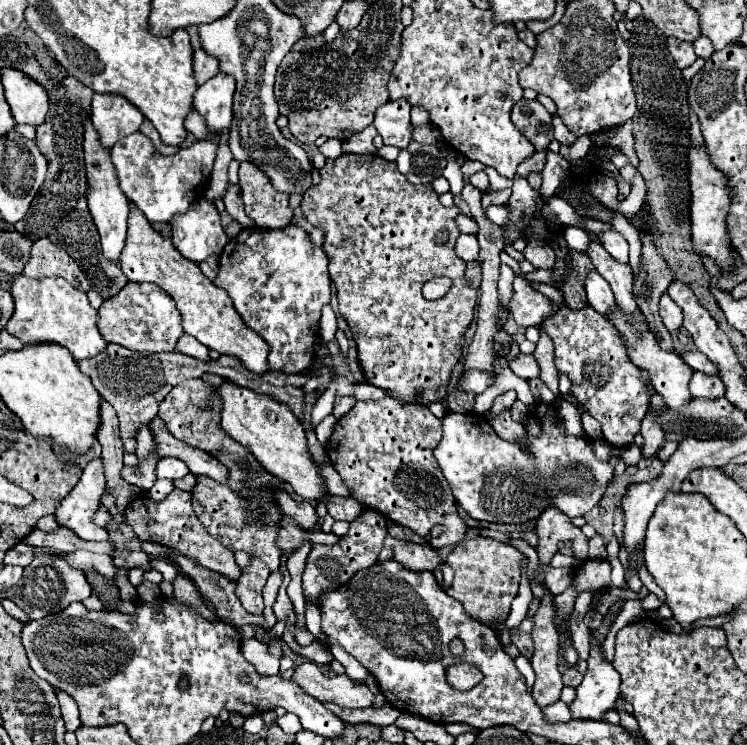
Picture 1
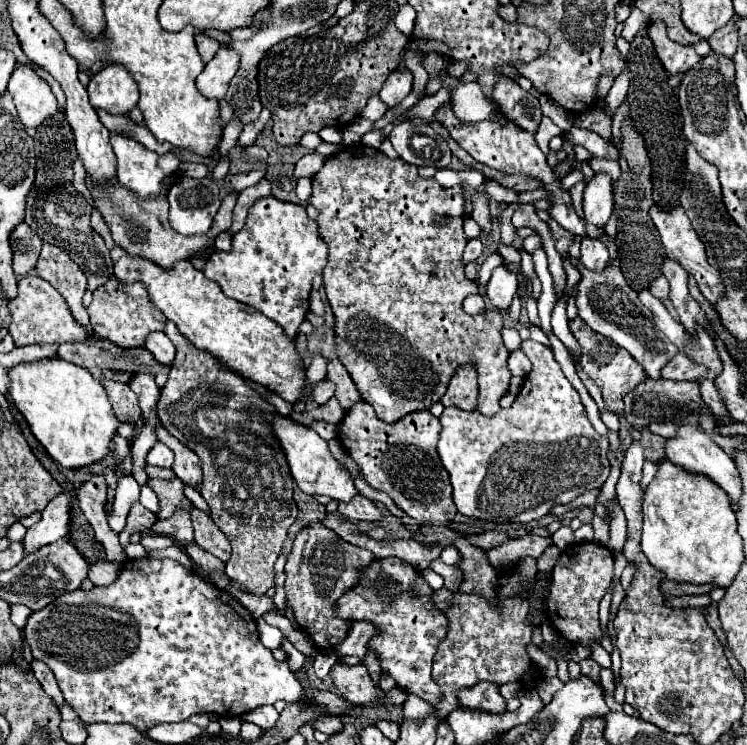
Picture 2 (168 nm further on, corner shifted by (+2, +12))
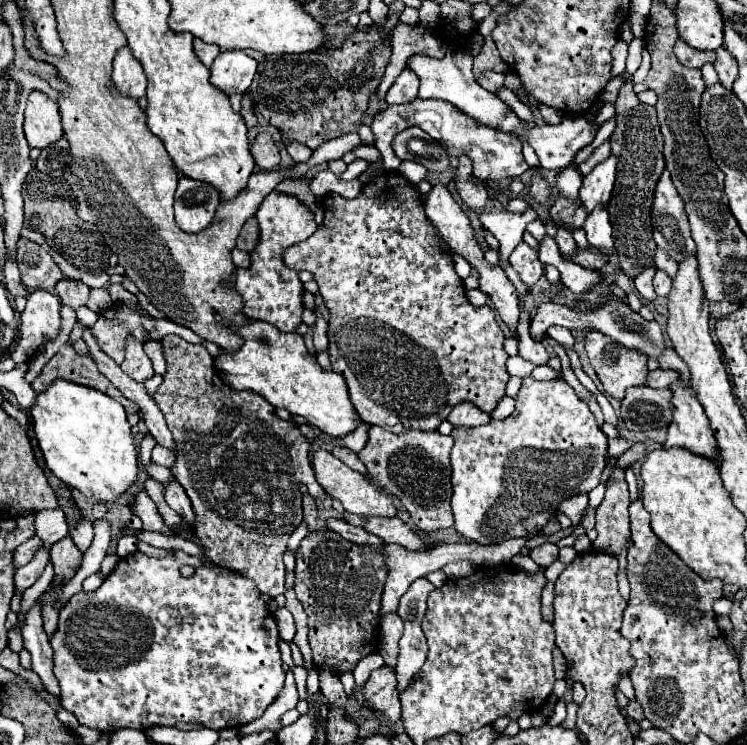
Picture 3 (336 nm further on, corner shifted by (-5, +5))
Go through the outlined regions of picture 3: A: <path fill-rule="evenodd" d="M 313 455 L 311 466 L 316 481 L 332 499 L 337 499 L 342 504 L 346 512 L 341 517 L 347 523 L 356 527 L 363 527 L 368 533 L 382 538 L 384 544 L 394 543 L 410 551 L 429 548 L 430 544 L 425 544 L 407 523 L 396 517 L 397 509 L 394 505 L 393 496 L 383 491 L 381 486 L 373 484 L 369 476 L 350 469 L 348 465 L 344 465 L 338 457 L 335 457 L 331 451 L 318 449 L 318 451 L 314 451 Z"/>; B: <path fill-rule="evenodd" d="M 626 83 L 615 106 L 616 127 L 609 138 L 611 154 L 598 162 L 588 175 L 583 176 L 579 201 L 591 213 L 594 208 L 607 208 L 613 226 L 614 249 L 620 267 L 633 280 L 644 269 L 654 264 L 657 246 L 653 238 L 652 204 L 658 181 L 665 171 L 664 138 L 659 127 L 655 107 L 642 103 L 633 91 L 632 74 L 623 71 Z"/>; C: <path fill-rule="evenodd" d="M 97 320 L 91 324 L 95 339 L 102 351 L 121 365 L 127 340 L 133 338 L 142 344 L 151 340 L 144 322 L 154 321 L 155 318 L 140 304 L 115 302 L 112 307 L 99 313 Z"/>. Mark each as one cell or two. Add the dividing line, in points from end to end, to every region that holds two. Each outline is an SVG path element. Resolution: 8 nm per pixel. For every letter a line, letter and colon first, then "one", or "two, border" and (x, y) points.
A: two, border (346, 512), (354, 512), (361, 516), (395, 516)
B: two, border (611, 154), (616, 160), (616, 173), (607, 207)
C: one

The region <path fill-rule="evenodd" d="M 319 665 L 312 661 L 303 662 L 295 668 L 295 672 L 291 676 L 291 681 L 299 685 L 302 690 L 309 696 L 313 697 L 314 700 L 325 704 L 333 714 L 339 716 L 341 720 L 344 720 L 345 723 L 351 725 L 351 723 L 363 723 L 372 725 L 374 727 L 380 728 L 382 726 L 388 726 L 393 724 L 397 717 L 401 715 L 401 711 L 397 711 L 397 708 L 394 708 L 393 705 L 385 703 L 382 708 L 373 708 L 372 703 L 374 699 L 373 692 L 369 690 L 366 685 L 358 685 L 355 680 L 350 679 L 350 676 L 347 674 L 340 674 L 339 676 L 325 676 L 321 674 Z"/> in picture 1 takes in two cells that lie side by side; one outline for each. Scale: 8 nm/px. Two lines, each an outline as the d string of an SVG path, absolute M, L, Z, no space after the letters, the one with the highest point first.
M312 661L303 662L295 668L295 672L293 672L291 676L291 681L299 685L299 687L302 688L306 694L313 697L314 700L318 700L323 704L333 702L333 704L350 709L362 709L372 706L374 695L368 686L358 685L358 683L350 679L350 676L347 676L347 674L340 674L339 676L336 675L330 678L329 676L325 676L325 674L321 674L321 670L319 669L320 666Z
M326 702L325 706L348 725L362 722L380 728L393 724L397 717L401 715L401 711L397 711L397 708L389 705L389 703L385 703L382 708L368 707L362 709L344 708L344 706L333 704L333 702Z

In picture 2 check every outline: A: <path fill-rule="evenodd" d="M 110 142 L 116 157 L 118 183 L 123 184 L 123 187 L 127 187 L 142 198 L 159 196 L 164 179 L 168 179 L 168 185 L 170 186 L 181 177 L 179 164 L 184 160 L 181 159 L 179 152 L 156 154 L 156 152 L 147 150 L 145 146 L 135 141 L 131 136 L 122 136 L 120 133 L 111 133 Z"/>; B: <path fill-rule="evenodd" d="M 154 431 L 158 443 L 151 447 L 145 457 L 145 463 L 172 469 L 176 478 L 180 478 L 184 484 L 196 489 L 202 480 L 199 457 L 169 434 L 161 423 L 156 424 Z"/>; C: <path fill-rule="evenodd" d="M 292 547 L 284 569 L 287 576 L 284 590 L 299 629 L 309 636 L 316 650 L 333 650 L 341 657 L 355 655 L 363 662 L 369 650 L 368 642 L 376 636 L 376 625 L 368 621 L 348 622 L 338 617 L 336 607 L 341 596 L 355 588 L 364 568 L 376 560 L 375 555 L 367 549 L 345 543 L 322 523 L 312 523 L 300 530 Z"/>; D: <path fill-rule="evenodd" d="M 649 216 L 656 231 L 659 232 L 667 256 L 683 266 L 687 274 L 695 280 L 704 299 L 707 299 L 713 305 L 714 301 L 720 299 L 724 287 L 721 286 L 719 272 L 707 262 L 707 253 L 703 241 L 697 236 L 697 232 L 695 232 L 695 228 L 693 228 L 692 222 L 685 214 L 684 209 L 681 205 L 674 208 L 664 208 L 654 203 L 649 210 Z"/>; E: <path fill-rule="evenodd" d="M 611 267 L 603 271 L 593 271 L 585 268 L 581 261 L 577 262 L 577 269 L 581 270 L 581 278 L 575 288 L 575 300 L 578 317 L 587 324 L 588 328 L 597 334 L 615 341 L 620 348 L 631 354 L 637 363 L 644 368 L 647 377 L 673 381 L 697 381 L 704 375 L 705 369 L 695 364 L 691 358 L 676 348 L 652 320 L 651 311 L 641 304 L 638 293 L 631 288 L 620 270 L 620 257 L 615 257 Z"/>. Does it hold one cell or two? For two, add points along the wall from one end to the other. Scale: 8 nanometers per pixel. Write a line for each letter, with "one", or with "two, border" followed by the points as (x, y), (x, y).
A: one
B: two, border (158, 442), (161, 441), (172, 451), (173, 461), (170, 466), (171, 468)
C: two, border (352, 623), (346, 636), (334, 650)
D: one
E: two, border (679, 350), (663, 365), (659, 373), (660, 376)

